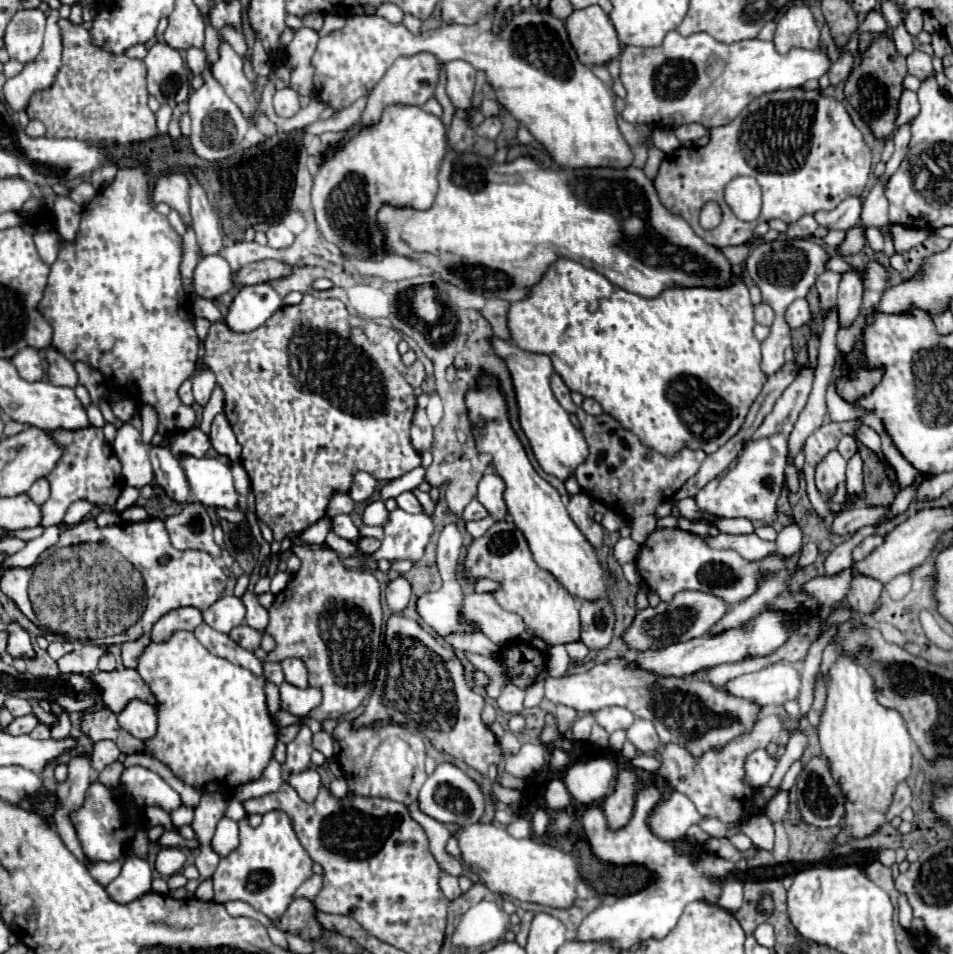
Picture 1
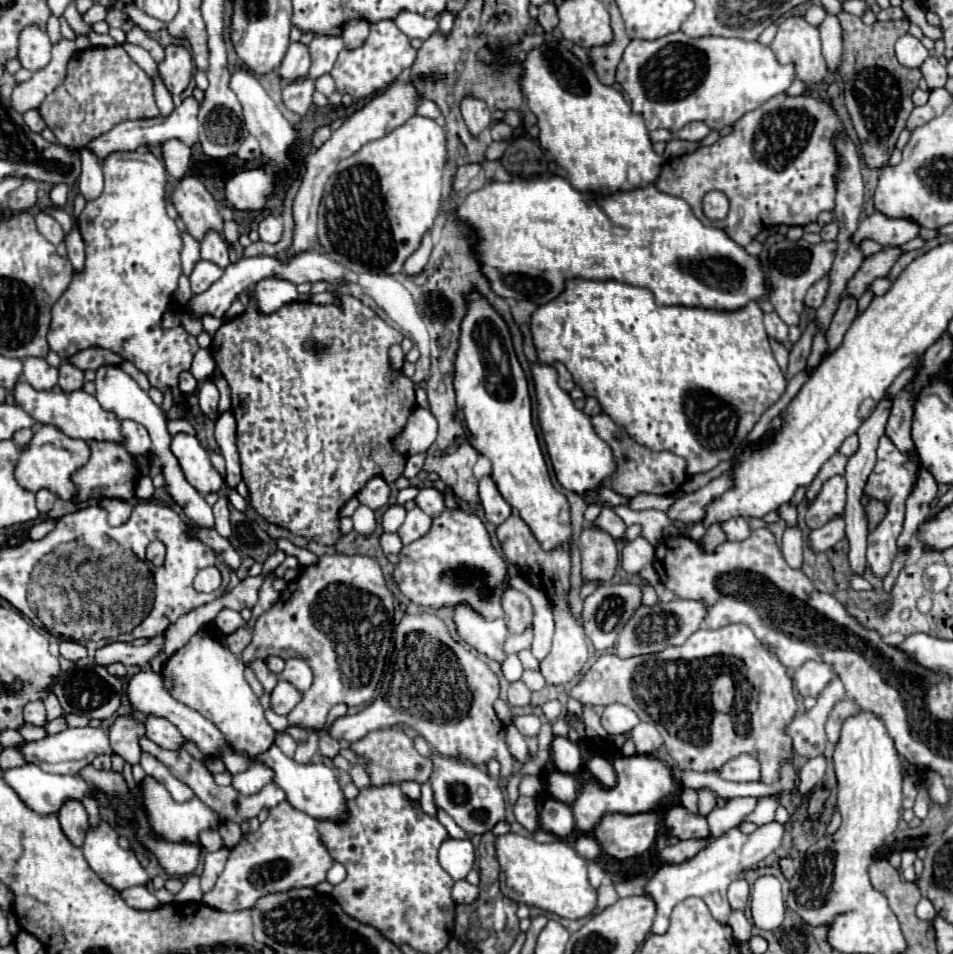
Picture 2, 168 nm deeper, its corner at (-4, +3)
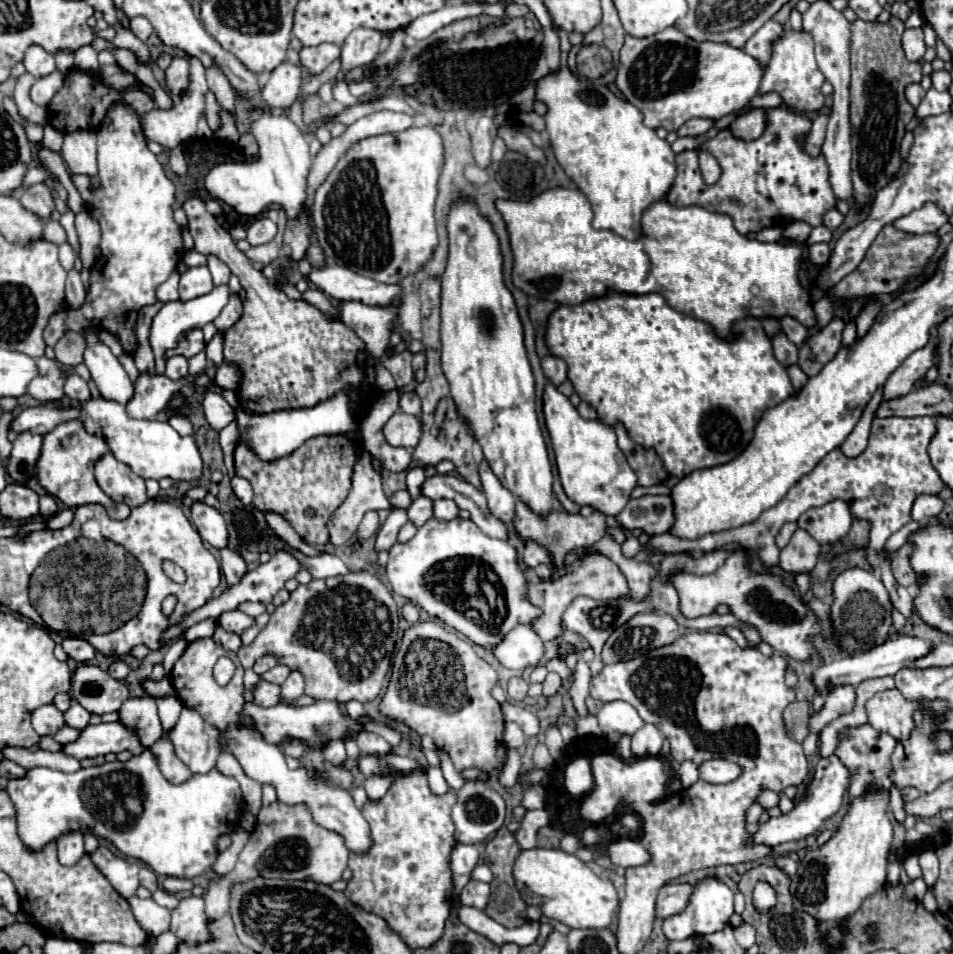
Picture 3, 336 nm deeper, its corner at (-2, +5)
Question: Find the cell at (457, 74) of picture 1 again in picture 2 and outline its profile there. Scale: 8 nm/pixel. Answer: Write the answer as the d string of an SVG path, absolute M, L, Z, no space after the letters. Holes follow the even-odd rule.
M464 96L460 100L460 110L462 110L462 118L468 126L468 130L478 136L482 130L486 130L490 126L490 110L488 106L474 98L474 96Z

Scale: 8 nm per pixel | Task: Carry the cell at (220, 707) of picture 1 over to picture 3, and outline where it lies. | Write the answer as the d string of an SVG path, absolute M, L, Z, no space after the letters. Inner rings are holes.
M202 638L202 640L194 640L188 644L186 652L182 654L182 658L176 662L170 678L174 682L174 688L182 700L184 706L194 708L206 722L210 724L218 724L218 726L230 726L230 724L246 724L246 720L242 718L242 674L244 668L236 656L236 652L226 652L224 648L218 648L214 644L212 638ZM220 656L228 656L234 664L236 664L236 674L234 678L228 682L228 686L218 686L214 676L212 676L212 668L216 664L216 660Z

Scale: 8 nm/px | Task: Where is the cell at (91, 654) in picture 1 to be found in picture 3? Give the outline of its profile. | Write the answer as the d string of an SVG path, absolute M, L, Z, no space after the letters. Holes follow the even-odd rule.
M280 550L280 552L276 552L274 556L272 556L272 560L270 562L266 562L266 564L260 564L260 566L256 566L254 570L250 570L242 580L240 580L240 584L236 584L234 588L228 588L222 596L218 596L218 598L214 598L214 600L208 600L202 608L198 608L198 610L194 610L182 624L178 624L178 626L172 626L172 628L168 628L168 632L164 632L164 642L170 642L174 636L178 636L182 630L186 630L186 628L190 628L190 626L194 626L196 622L200 622L200 620L206 620L206 618L218 618L222 612L226 612L226 610L236 610L236 606L238 604L242 604L242 602L262 602L262 604L270 604L272 602L272 598L274 598L274 594L278 592L278 590L282 590L284 588L284 584L286 584L286 580L290 580L290 578L294 578L300 570L302 570L304 566L302 566L302 562L294 556L294 554L290 554L290 552L286 552L286 550Z

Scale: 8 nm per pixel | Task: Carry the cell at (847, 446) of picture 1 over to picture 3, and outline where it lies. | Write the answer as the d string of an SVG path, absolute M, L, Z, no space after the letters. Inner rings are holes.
M882 386L874 392L874 396L872 396L870 404L866 406L860 422L854 426L854 430L850 432L850 436L842 442L840 450L846 456L854 458L854 456L858 456L858 454L862 454L866 450L866 446L868 446L868 434L870 434L870 424L872 424L872 418L874 418L874 408L878 408L880 402L882 402Z

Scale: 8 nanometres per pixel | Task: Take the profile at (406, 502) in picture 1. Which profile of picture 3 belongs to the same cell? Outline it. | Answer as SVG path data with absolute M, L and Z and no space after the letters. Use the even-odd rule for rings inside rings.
M436 500L434 502L434 518L454 520L456 516L458 516L458 506L452 500Z

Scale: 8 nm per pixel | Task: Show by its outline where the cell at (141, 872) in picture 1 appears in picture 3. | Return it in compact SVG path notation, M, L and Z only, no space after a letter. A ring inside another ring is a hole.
M132 896L128 900L138 924L152 936L158 936L162 932L168 930L170 926L170 910L158 906L152 898L138 898L138 896Z

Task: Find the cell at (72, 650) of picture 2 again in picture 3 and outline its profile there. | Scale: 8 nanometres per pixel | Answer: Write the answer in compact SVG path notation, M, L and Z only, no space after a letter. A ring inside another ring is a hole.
M64 638L62 648L76 662L90 662L96 654L96 650L90 646L90 642L86 642L82 638Z

